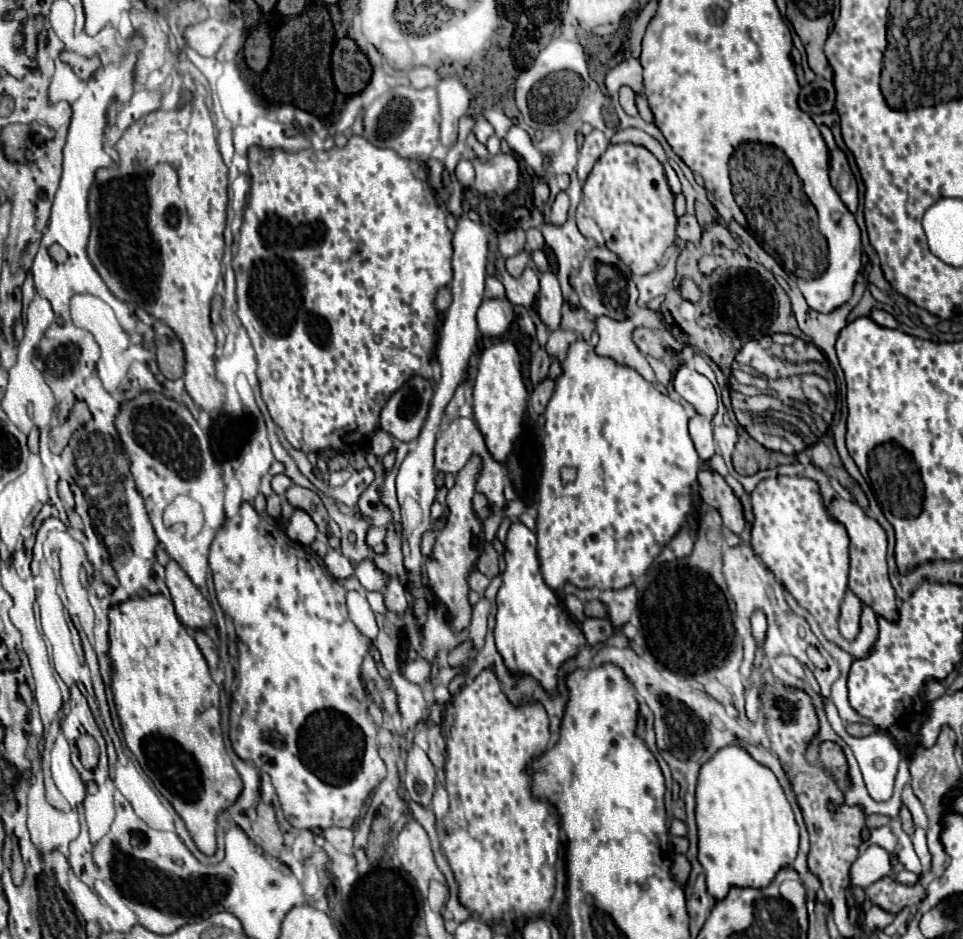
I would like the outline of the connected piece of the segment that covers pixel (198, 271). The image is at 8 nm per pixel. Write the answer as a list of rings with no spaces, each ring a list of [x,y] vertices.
[[[194,98],[176,112],[154,110],[136,120],[116,142],[120,162],[96,170],[88,194],[92,222],[88,258],[106,282],[108,290],[122,302],[136,302],[150,316],[166,322],[184,348],[184,382],[188,394],[202,410],[222,410],[224,386],[214,376],[216,336],[210,324],[210,302],[222,274],[224,228],[226,228],[226,186],[228,168],[222,162],[214,122],[204,98]]]

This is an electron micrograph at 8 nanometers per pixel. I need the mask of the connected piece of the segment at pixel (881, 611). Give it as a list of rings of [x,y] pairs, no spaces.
[[[836,498],[830,504],[828,512],[832,518],[836,518],[838,522],[842,522],[846,526],[848,536],[850,536],[850,582],[848,582],[848,588],[862,600],[862,604],[870,606],[878,616],[886,618],[888,622],[896,622],[898,614],[896,612],[890,614],[890,608],[898,608],[898,606],[896,606],[896,592],[888,580],[888,568],[886,568],[886,532],[882,530],[882,526],[876,520],[866,516],[866,512],[854,502]]]

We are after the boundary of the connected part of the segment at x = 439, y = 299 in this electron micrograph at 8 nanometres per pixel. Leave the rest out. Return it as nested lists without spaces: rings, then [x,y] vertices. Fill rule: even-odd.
[[[446,286],[446,288],[442,288],[442,290],[438,292],[438,296],[436,296],[436,310],[438,310],[438,312],[446,312],[448,306],[450,306],[450,302],[452,302],[452,294],[450,294],[450,288]]]

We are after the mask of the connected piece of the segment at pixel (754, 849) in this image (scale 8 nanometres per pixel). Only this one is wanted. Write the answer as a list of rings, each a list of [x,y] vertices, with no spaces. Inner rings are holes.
[[[738,744],[720,748],[706,764],[702,764],[696,786],[696,822],[698,862],[704,868],[708,892],[716,900],[722,900],[732,886],[766,888],[782,866],[790,866],[794,862],[798,852],[798,824],[778,778]]]

